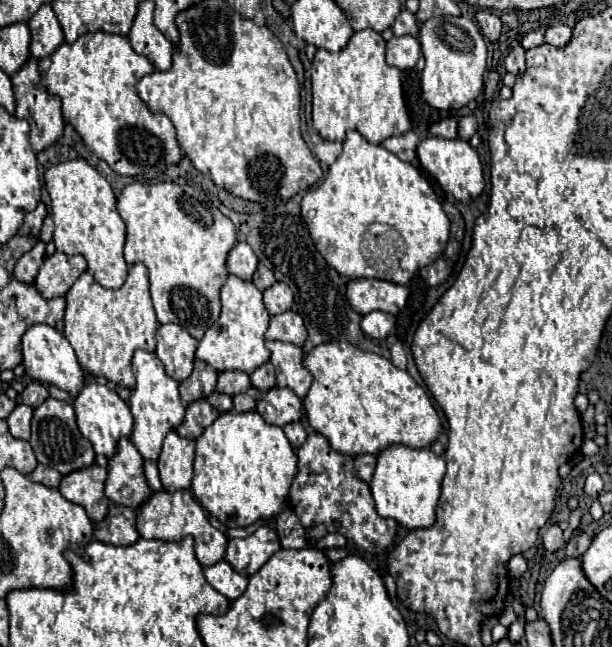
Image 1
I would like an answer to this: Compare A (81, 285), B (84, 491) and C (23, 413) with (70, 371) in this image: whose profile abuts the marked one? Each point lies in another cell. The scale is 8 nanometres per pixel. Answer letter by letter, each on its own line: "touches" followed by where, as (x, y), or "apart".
A: touches (73, 350)
B: apart
C: apart

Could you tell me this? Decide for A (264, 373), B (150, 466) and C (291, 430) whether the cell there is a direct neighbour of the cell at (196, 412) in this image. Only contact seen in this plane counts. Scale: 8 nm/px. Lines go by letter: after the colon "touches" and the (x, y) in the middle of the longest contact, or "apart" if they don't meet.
A: apart
B: apart
C: apart

